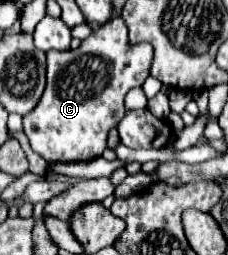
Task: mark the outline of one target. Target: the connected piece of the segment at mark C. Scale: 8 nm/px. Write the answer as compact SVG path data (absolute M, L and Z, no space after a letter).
M113 18L105 26L95 28L77 50L49 50L45 92L35 110L23 116L23 132L31 148L49 164L99 158L107 148L109 130L115 128L125 114L125 94L141 86L149 76L151 58L151 44L129 46L123 18Z

